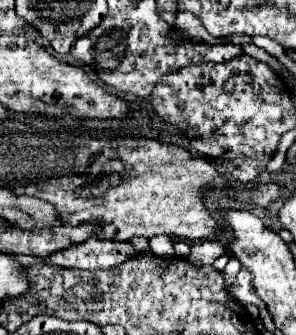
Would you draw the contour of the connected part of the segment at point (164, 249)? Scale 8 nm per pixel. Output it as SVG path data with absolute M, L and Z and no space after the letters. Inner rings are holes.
M151 237L149 247L151 247L151 253L155 253L159 257L173 257L175 255L173 243L169 237Z

